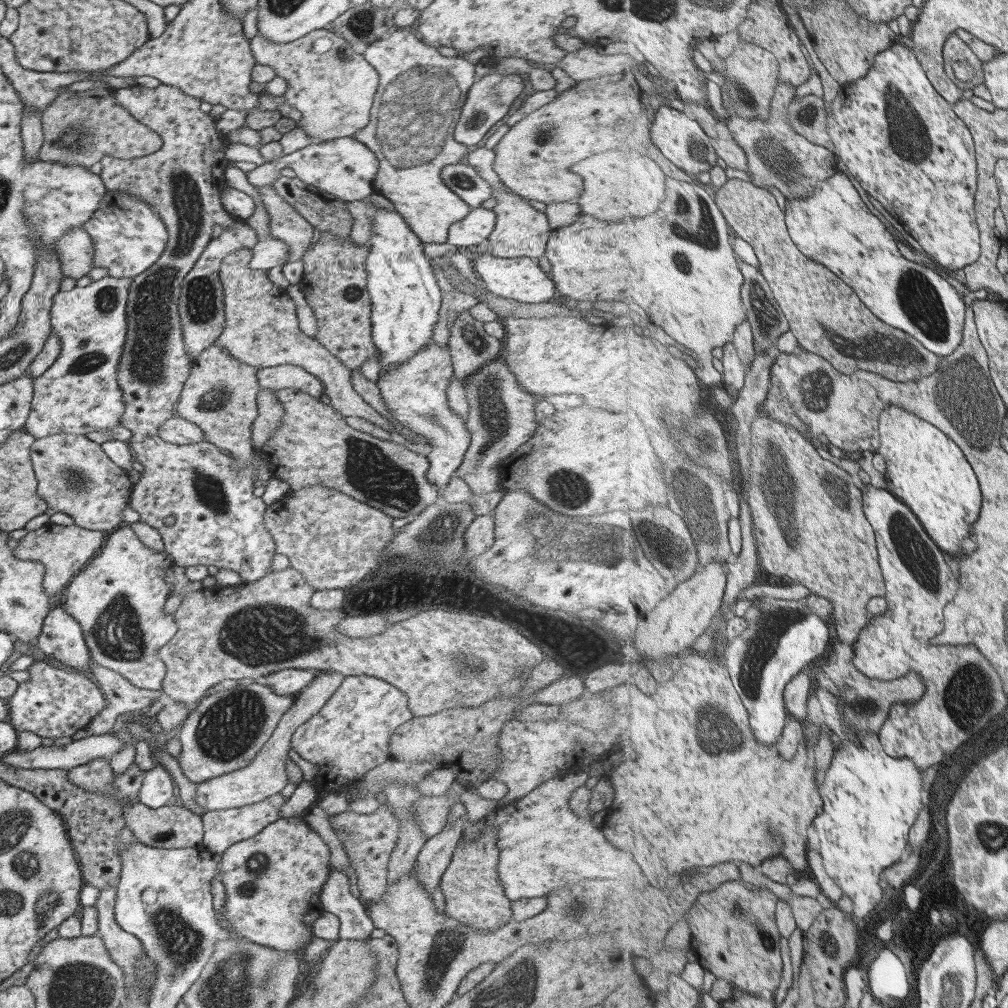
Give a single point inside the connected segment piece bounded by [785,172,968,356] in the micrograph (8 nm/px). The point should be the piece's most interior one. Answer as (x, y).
(834, 226)

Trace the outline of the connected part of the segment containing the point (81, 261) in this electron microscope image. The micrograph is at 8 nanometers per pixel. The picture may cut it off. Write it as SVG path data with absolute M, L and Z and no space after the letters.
M74 226L60 236L54 244L53 252L60 262L61 274L65 277L77 280L94 267L92 242L81 226Z

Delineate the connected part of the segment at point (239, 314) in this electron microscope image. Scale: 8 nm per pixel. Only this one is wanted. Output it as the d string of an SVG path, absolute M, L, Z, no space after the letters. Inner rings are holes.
M240 248L223 257L218 268L218 279L222 286L224 305L224 327L214 344L227 350L227 355L235 361L254 367L292 365L303 368L319 379L324 386L324 394L329 404L344 417L364 418L371 425L387 431L392 440L403 447L410 444L405 438L397 439L391 421L371 408L354 390L350 383L350 370L345 368L335 356L327 352L313 337L305 336L298 328L295 305L288 299L285 290L275 287L267 279L263 270L251 270L247 263L251 258L250 248Z

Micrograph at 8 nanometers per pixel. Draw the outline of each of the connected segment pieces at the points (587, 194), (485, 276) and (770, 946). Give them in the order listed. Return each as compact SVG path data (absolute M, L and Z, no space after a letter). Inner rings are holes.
M603 152L599 154L599 174L593 160L585 160L583 164L579 164L577 174L581 174L585 182L579 196L581 200L577 200L581 212L603 222L615 222L621 218L643 218L655 214L667 192L665 172L655 160L637 152Z
M489 253L478 255L473 272L481 278L483 287L491 294L525 304L537 304L549 301L554 293L554 284L549 275L541 271L537 261L519 258L501 258Z
M729 881L713 890L701 893L703 900L717 900L717 906L692 906L687 912L691 928L692 948L698 953L703 968L716 979L728 980L736 989L759 994L763 990L777 990L783 976L781 934L775 922L777 894L762 887L750 887ZM730 886L735 886L729 892Z

